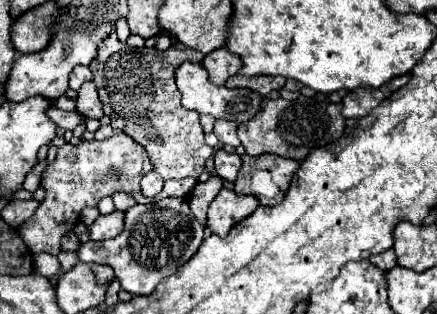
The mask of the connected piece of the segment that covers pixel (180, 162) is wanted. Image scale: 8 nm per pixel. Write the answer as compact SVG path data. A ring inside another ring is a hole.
M110 34L102 46L98 48L98 56L96 62L90 64L92 74L94 74L94 82L98 86L98 94L104 106L104 114L110 116L112 120L112 128L118 132L124 132L128 136L132 136L138 144L142 144L148 150L148 156L154 164L154 170L146 176L146 182L150 186L150 182L156 180L182 180L182 178L198 178L204 170L204 162L206 158L210 158L214 154L214 148L204 144L204 132L202 132L202 124L198 118L198 112L186 110L180 104L180 92L176 88L176 68L186 60L186 62L202 62L204 54L196 52L194 48L188 48L184 44L178 44L178 40L172 40L170 48L166 50L158 50L158 48L130 48L126 44L122 44L116 34Z

